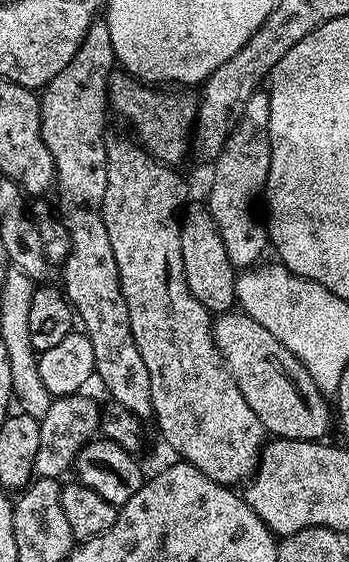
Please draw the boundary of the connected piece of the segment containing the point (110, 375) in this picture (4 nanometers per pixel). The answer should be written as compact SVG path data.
M98 18L86 30L82 46L54 74L54 78L39 93L40 133L46 142L46 150L54 158L56 178L54 192L60 195L58 215L70 232L72 249L62 265L64 284L62 291L72 305L75 315L84 325L83 331L92 340L96 351L95 375L100 376L111 399L117 400L135 416L152 416L150 394L150 370L138 354L134 334L130 330L130 310L126 310L126 298L122 298L122 286L118 274L118 262L114 262L114 249L110 246L110 234L106 234L100 207L106 194L106 162L108 146L104 136L104 123L110 117L108 79L118 61L114 54L114 42L110 42L108 21Z

